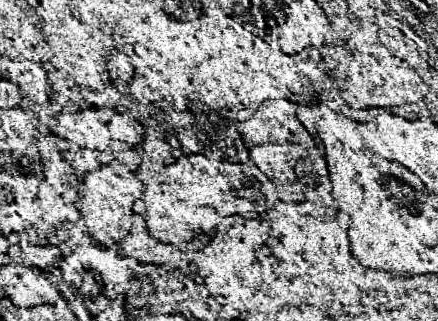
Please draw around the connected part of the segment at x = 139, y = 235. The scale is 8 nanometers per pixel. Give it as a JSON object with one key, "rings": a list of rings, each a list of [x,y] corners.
{"rings":[[[132,214],[132,228],[126,234],[126,238],[118,244],[120,256],[128,256],[128,258],[134,258],[138,262],[164,264],[170,250],[172,250],[170,246],[160,244],[156,238],[152,238],[148,234],[146,224],[138,214]]]}

